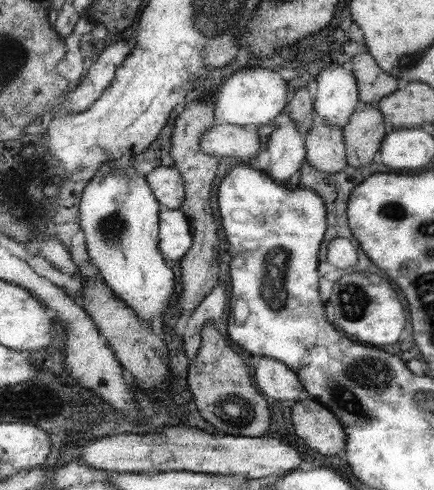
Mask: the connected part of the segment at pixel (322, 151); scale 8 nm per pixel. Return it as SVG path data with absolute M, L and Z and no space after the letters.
M343 66L324 68L316 76L316 98L314 100L314 125L306 134L306 162L325 173L341 172L347 168L347 146L344 142L344 126L351 120L351 115L358 111L363 102L360 100L357 77L352 70Z

